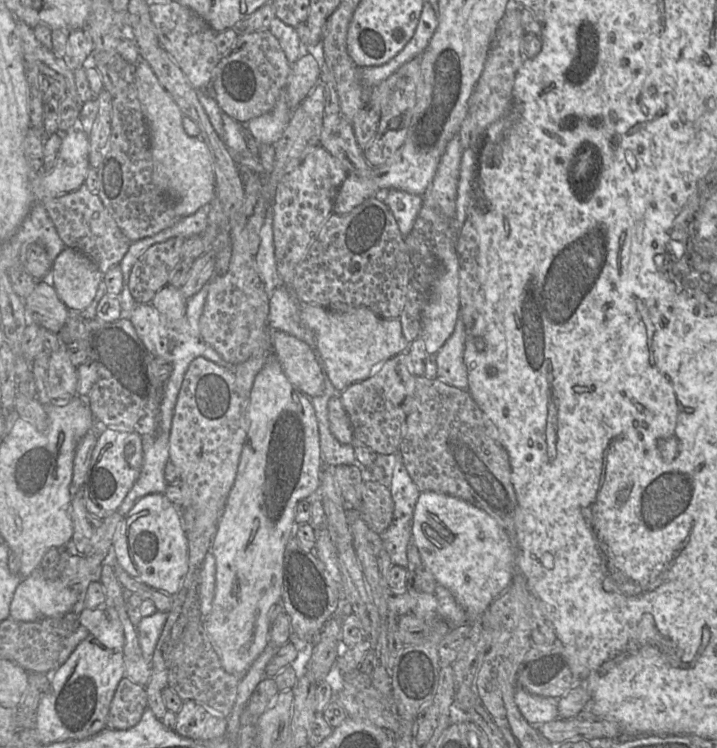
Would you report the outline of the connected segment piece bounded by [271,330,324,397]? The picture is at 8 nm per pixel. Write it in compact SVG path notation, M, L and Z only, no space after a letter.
M286 332L271 334L274 356L284 373L306 396L319 396L324 391L324 379L314 351L304 341Z

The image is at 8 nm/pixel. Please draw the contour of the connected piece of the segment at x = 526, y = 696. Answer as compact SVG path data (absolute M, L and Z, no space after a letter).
M517 687L515 702L522 716L533 726L539 726L559 717L559 698L539 696Z

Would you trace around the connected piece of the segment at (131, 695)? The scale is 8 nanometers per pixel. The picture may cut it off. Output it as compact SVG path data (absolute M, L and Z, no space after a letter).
M124 676L119 682L110 704L107 729L126 730L135 726L148 707L145 686Z

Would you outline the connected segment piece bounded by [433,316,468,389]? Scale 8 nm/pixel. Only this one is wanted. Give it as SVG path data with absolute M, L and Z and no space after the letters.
M458 316L452 335L433 356L437 367L436 379L460 389L468 387L467 369L463 360L466 338L464 322Z

